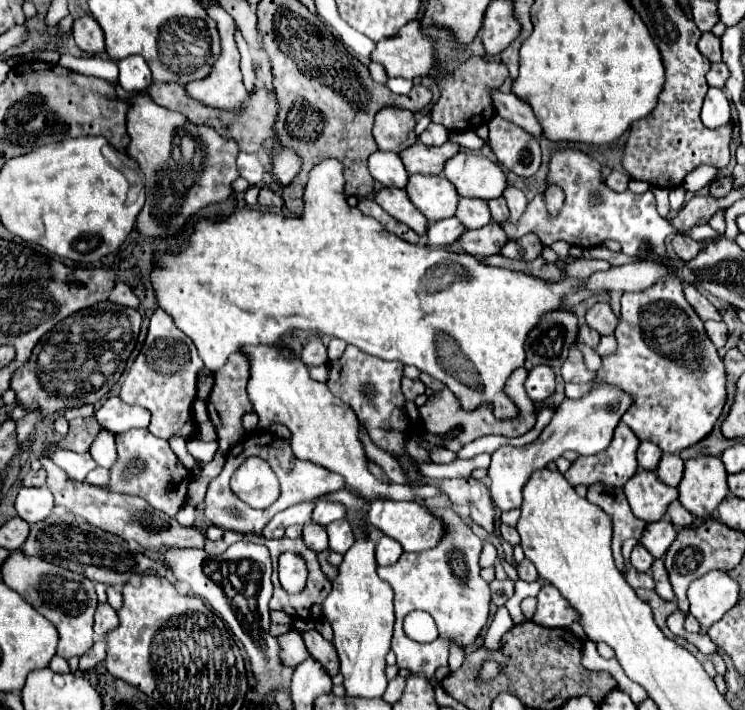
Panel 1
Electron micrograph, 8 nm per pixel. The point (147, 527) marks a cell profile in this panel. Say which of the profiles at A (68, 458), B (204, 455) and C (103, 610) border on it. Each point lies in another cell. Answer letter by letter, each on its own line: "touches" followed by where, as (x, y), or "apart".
A: touches (63, 470)
B: apart
C: apart

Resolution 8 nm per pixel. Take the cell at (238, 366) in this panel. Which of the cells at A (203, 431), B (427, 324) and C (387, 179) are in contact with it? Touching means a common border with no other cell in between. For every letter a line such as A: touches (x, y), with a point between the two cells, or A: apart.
A: touches (214, 428)
B: touches (225, 362)
C: apart

